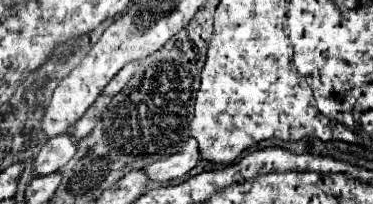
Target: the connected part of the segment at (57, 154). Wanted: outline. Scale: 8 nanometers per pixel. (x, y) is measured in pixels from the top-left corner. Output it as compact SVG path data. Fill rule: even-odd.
M61 133L53 139L49 139L39 155L35 157L35 173L37 175L47 175L47 173L55 173L59 171L77 151L77 139L69 133Z

